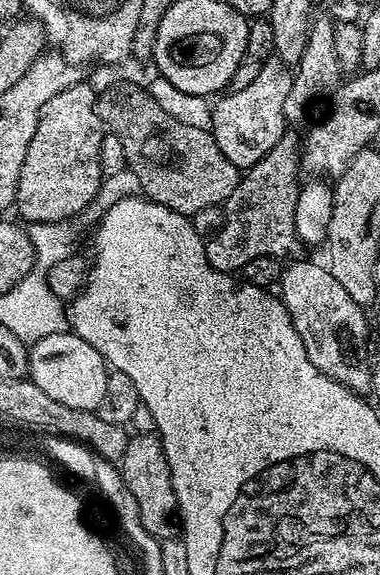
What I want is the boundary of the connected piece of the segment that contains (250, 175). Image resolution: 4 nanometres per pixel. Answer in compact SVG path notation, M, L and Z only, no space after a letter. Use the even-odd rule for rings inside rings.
M284 134L261 162L240 175L238 186L222 205L223 225L206 241L209 262L219 272L235 274L253 258L284 258L301 248L299 235L295 233L295 211L301 187L300 144L298 135Z

